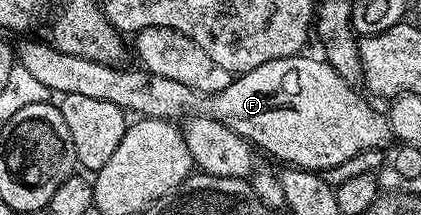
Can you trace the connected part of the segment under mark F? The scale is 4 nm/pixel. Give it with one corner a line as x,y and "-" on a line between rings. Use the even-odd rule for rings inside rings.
27,41
20,45
18,44
16,50
16,58
18,64
27,70
27,73
30,73
38,81
42,82
43,85
46,85
51,93
57,95
70,95
71,93
84,94
86,97
98,98
100,100
111,101
112,104
119,105
121,108
125,109
128,112
143,116
144,118
152,119
168,119
170,121
175,121
178,119
183,119
186,117
197,118
199,116
205,116
211,120
217,120
221,124
225,125
227,128
230,128
233,132
239,133
240,136
243,136
244,139
248,140
252,146
255,146
258,150
259,148
263,149
265,152
273,155
275,158
285,161
287,165
300,167
301,170
310,170
314,173
324,173
331,168
334,168
335,165
341,165
350,157
355,157
356,153
361,151
374,151
374,150
386,150
388,144
392,144
393,131
390,129
390,123
388,116
381,110
377,111
373,106
369,105
363,98
359,97
355,90
356,88
352,87
352,84
346,82
345,79
339,77
339,73
335,72
335,69
330,66
324,58
317,57
307,57
308,54
302,53
300,55
292,55
287,58
276,58
275,61
267,61
264,65
259,65
258,68
242,72
238,74
228,85
227,89
223,89
219,94
205,94
203,95
201,91
193,90
187,85
182,85
177,81
171,81
169,78
159,77
158,75
152,75
144,69
135,67
133,71
121,71
122,68
113,66
112,64
101,63
97,61
91,61
89,58
75,57
73,54
65,54
62,51
57,51
53,48
52,44
42,41
39,43
37,41

